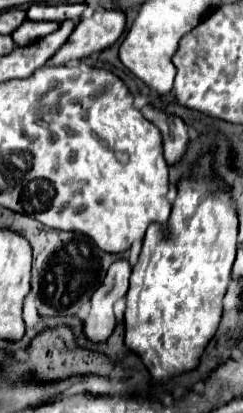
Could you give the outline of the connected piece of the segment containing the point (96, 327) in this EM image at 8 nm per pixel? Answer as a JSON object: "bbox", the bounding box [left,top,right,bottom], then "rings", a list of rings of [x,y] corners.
{"bbox":[85,259,131,343],"rings":[[[117,259],[103,281],[103,285],[91,297],[91,311],[85,319],[85,335],[99,343],[105,341],[115,329],[113,303],[127,293],[131,277],[131,263],[127,259]]]}

